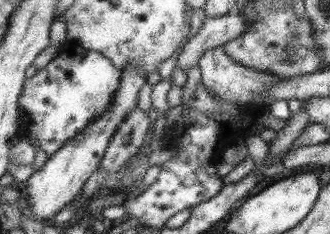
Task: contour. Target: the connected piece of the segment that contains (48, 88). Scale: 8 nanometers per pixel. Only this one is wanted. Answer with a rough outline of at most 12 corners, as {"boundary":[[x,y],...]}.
{"boundary":[[67,43],[25,79],[22,139],[53,155],[109,109],[121,71]]}

